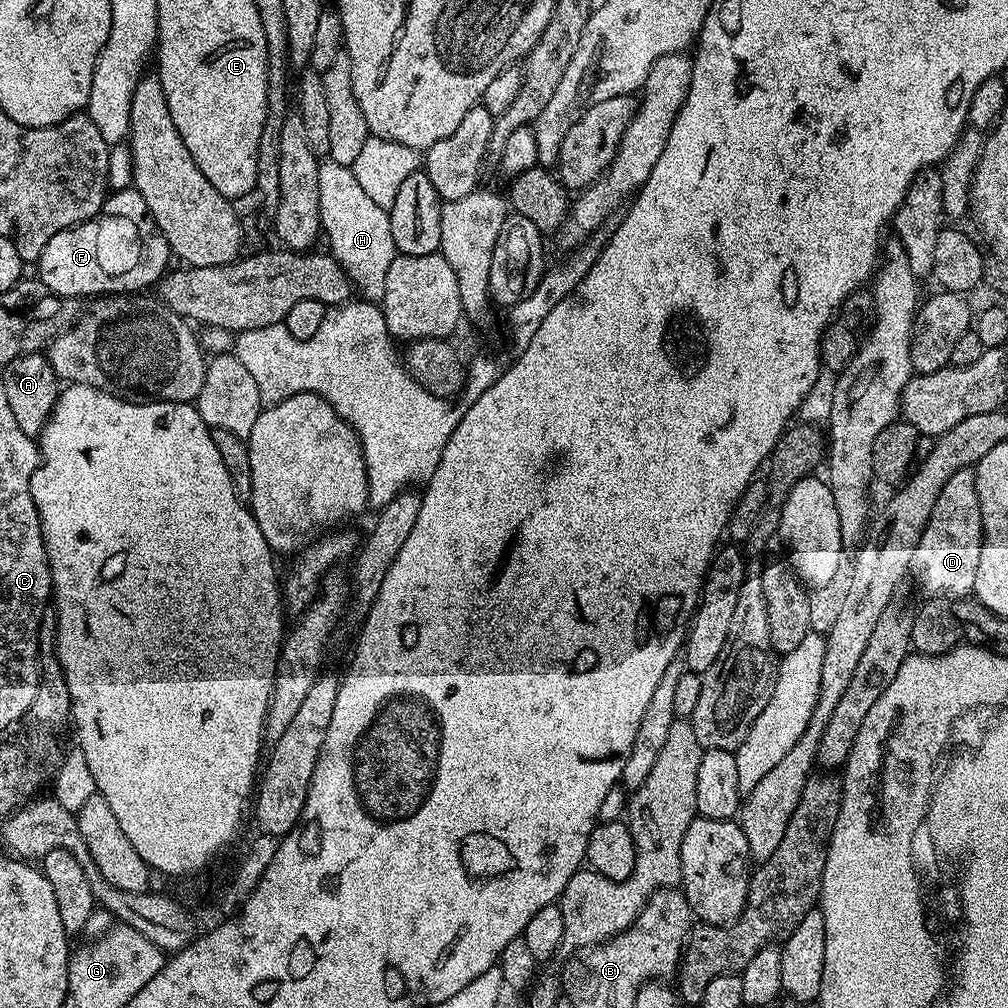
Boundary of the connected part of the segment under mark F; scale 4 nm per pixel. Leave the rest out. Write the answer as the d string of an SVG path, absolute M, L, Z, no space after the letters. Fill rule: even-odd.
M129 186L113 191L97 216L54 234L46 242L46 250L42 250L38 261L38 279L61 298L136 294L151 289L169 271L168 260L166 238L152 221L142 194Z

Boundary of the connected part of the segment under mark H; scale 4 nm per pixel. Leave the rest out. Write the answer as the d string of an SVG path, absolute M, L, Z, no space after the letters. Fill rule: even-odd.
M325 159L318 170L318 206L320 227L327 238L330 255L344 267L353 289L363 299L383 301L386 294L386 273L398 255L394 234L390 234L389 209L378 206L364 193L351 168Z

